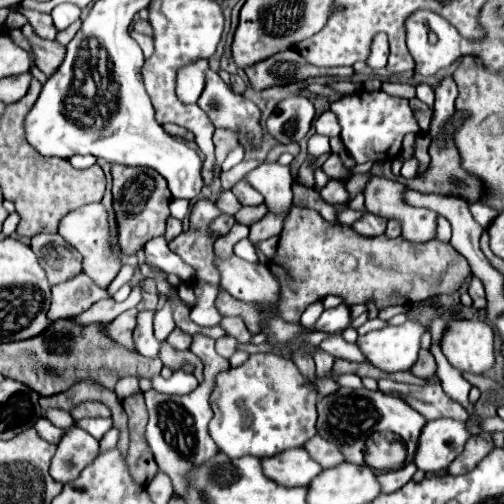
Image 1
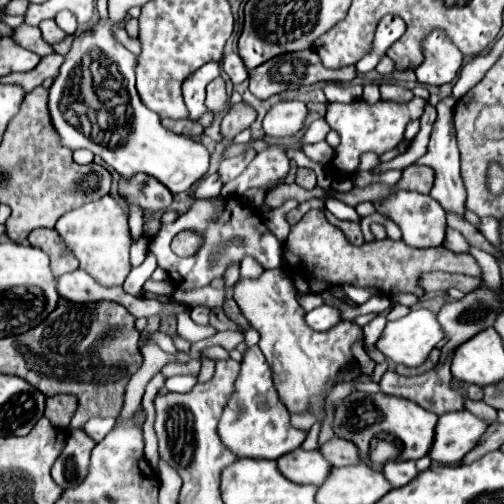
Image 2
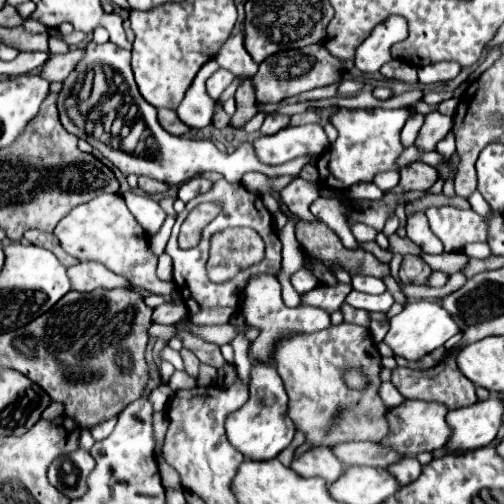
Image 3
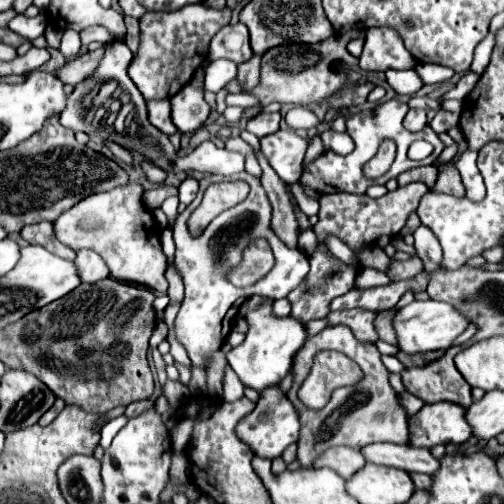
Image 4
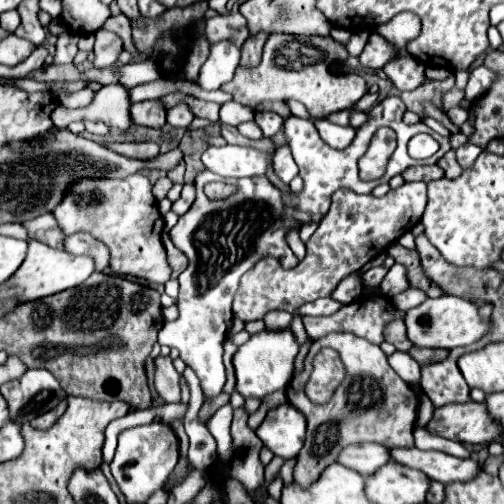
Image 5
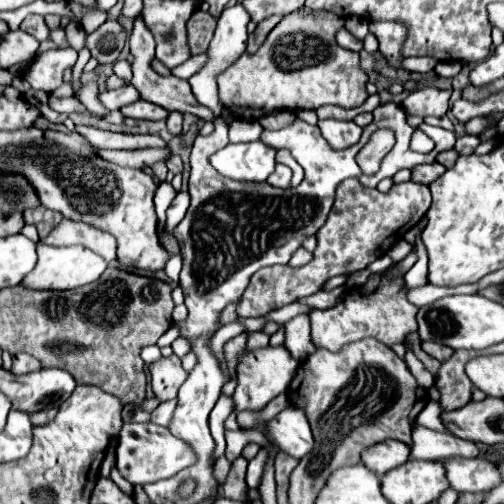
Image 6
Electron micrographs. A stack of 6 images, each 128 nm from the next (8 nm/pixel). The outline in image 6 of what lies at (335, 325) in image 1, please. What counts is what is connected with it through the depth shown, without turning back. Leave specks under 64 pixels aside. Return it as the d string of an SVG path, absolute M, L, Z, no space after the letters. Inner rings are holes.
M268 346L246 354L238 366L238 386L232 394L234 412L242 412L242 410L260 412L272 398L288 390L296 374L296 368L298 368L298 362L292 360L292 356L288 356L288 350L284 346L278 346L278 348Z

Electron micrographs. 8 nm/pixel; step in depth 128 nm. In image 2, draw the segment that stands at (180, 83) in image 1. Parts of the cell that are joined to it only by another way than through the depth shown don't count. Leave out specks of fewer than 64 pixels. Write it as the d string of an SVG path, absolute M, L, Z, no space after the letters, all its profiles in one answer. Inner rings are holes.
M208 62L202 68L198 68L188 80L184 80L184 102L188 108L188 118L190 120L200 120L208 108L204 104L204 88L208 82L212 82L216 76L220 76L220 64L218 62Z

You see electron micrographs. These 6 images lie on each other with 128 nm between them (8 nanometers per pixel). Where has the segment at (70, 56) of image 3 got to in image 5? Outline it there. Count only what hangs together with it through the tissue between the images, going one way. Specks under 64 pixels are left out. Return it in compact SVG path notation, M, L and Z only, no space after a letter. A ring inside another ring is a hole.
M96 30L96 44L94 44L94 68L108 68L112 66L122 52L122 40L110 30Z

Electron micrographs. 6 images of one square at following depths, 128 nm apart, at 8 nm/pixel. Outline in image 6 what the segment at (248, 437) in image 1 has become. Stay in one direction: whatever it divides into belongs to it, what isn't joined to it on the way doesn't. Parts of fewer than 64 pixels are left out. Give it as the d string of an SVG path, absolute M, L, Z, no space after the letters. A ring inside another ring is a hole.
M288 406L284 412L280 412L280 416L268 422L268 432L272 432L272 440L276 440L280 450L298 460L314 446L310 424L302 408Z

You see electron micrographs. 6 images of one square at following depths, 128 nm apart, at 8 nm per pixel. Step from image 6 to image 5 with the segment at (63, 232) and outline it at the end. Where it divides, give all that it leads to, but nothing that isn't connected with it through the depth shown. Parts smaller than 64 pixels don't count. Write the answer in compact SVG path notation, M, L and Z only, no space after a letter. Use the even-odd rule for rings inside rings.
M76 232L64 238L64 250L72 254L88 254L96 260L96 270L106 270L110 266L110 250L106 244L102 244L98 238L86 234L86 232Z

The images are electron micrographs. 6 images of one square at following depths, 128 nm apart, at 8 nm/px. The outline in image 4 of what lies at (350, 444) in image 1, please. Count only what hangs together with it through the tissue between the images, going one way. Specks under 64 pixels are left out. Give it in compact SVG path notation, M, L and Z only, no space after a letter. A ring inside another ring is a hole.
M426 404L416 416L410 416L410 444L432 448L436 444L462 444L472 438L472 426L460 404Z

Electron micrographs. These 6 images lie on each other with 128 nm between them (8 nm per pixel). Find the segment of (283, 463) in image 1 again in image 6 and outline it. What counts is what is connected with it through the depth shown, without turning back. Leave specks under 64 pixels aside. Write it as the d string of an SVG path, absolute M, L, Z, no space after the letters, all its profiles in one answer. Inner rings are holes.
M384 440L364 452L364 464L376 474L386 474L410 460L410 446L400 440Z

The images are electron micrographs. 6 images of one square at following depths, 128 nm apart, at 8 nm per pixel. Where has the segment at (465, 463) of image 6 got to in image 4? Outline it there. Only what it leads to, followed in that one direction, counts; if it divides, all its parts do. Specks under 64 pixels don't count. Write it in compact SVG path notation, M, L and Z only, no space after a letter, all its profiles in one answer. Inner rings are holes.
M380 442L380 444L364 446L362 452L364 452L366 460L372 464L404 468L406 472L424 472L424 474L432 476L440 470L440 460L436 456L432 456L432 452L428 448Z

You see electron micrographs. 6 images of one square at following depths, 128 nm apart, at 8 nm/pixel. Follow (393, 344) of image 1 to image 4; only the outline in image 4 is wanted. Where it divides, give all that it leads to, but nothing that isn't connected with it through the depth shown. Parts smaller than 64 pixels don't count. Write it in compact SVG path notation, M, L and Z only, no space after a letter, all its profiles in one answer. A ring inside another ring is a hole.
M428 298L428 300L414 300L412 304L400 308L394 318L394 328L398 334L398 348L408 354L448 350L454 344L454 340L468 328L468 318L452 304Z

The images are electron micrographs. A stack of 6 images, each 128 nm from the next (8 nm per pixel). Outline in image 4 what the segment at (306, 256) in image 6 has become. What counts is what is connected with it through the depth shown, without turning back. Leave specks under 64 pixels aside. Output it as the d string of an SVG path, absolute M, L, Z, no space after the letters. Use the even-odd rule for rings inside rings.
M262 150L256 152L256 158L262 166L262 186L270 198L272 204L272 228L276 236L288 246L298 248L298 218L296 218L296 206L292 202L292 196L286 188L286 182L274 172Z

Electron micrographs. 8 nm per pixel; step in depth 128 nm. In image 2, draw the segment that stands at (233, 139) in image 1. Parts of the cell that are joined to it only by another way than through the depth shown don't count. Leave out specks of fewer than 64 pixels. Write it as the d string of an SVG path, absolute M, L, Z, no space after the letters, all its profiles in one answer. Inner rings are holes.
M238 102L230 108L230 112L222 120L222 126L220 126L222 136L224 138L234 138L238 132L248 128L254 120L256 120L256 110L246 102Z

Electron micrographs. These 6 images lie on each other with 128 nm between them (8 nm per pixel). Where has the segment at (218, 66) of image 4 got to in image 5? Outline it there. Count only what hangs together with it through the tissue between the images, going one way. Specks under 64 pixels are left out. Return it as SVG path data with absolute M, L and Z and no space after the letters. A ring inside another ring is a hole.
M222 40L210 46L210 56L202 64L196 84L202 90L218 90L232 80L236 66L240 64L240 48L232 40Z

